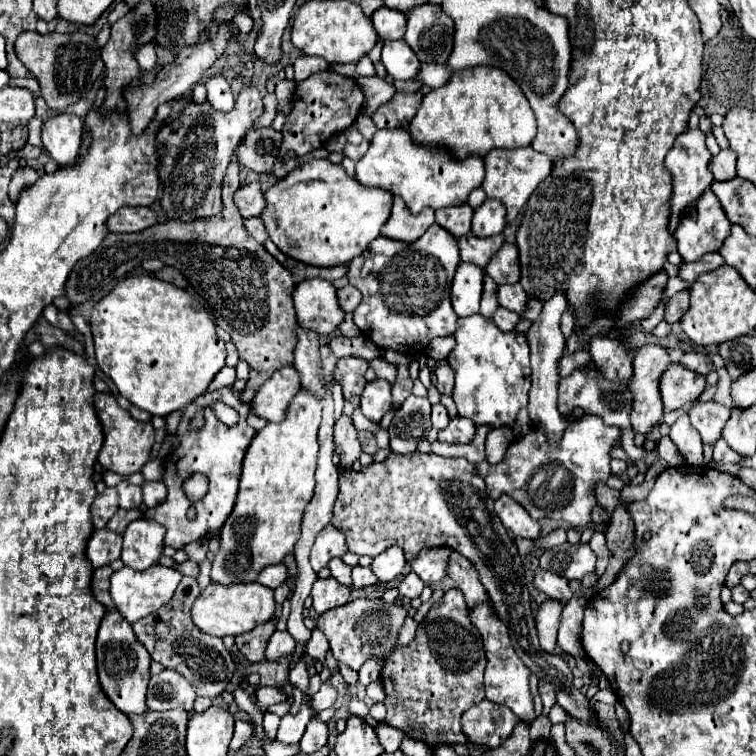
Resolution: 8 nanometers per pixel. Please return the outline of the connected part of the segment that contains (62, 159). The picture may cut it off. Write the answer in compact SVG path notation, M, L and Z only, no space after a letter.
M55 115L45 121L41 139L57 165L71 165L77 159L83 133L83 119L77 115Z

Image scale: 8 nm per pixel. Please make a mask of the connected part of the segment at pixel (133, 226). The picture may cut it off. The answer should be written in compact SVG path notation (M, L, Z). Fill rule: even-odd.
M123 207L107 219L107 229L113 233L137 233L157 223L157 215L149 207Z

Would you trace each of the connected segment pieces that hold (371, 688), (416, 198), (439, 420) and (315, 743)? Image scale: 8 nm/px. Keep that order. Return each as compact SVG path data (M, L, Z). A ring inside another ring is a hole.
M380 679L375 682L372 682L366 687L366 695L375 702L384 701L385 692Z
M383 129L371 139L371 145L363 159L357 163L357 179L363 185L383 187L393 195L399 195L411 213L419 213L423 207L451 207L467 201L467 195L483 183L483 159L467 157L467 161L447 161L443 149L423 149L407 137L407 129Z
M437 403L437 405L431 407L431 421L433 421L433 427L435 429L445 429L449 425L451 417L449 417L447 409L441 403Z
M313 715L313 719L309 721L309 725L307 725L307 729L305 729L305 735L303 735L303 739L301 739L301 751L303 753L315 753L315 751L319 751L325 743L327 743L327 725L323 723L323 721L319 721L319 719L315 719L315 715Z

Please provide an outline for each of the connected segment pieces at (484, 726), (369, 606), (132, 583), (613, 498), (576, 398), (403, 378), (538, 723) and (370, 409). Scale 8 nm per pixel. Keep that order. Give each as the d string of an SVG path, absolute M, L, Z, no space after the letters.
M483 699L463 713L463 733L473 745L495 749L511 735L517 721L519 717L505 705Z
M355 599L339 609L331 609L317 619L317 629L327 637L330 651L337 661L349 665L351 669L359 669L367 655L387 657L397 641L397 633L401 623L405 621L407 611L399 605L385 605L379 599Z
M153 565L153 567L145 569L145 571L133 571L131 567L123 567L123 569L119 569L119 571L115 571L111 575L111 589L109 589L109 593L111 593L111 599L115 603L115 609L129 623L135 623L135 621L147 617L149 613L157 611L161 605L165 605L173 597L173 593L175 593L175 589L177 589L181 579L183 579L183 573L173 569L173 567Z
M601 483L601 485L597 485L597 501L599 501L599 505L603 505L605 509L613 511L615 505L619 503L619 491L611 491L611 489L605 487L605 483Z
M577 369L569 377L561 377L559 381L559 411L565 415L569 411L573 411L575 407L581 407L585 413L597 415L603 419L605 425L615 425L623 431L623 449L629 455L629 459L633 463L643 461L645 459L645 449L637 447L633 441L633 431L631 431L631 423L629 423L629 413L631 413L631 393L627 385L621 383L611 383L601 375L587 375L586 369Z
M397 365L397 379L393 383L393 403L401 405L401 401L405 401L411 395L411 387L413 381L409 377L407 365Z
M545 715L535 717L535 721L531 723L531 739L549 739L549 729L551 729L551 721Z
M375 379L365 385L361 395L361 411L367 419L379 423L381 417L391 409L391 383Z

